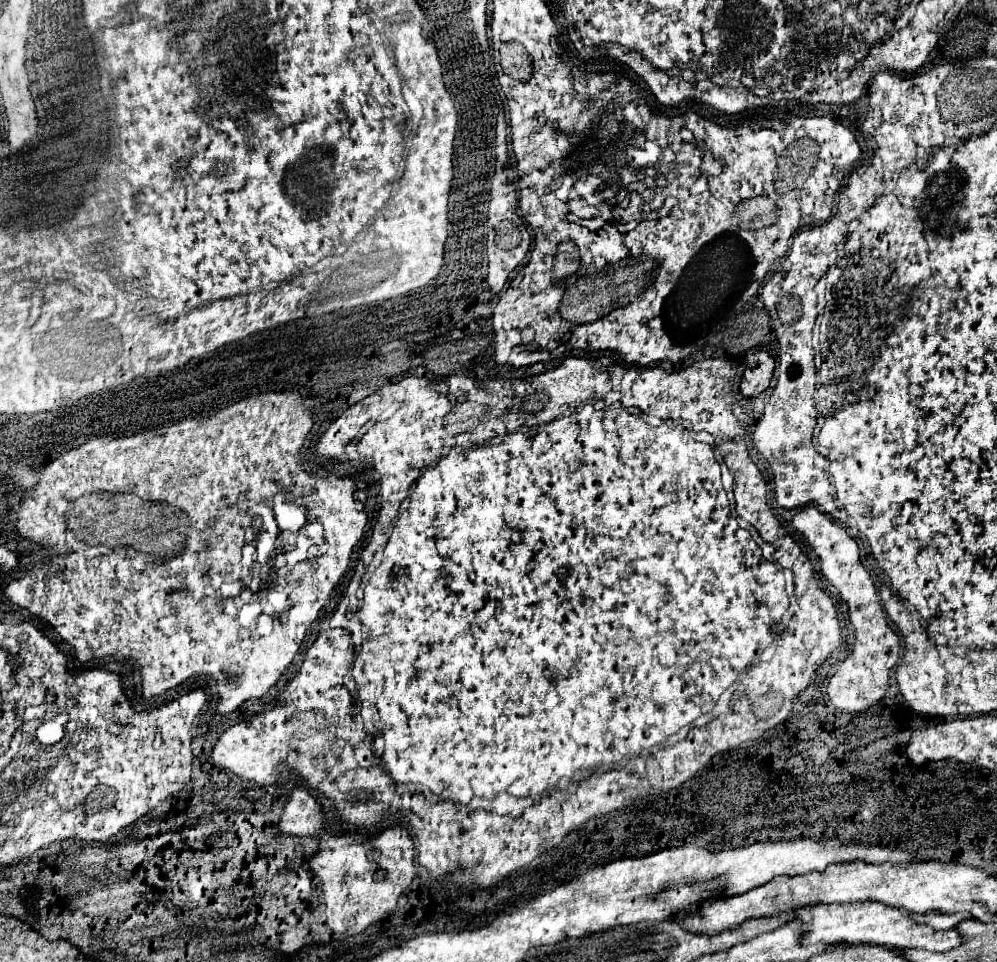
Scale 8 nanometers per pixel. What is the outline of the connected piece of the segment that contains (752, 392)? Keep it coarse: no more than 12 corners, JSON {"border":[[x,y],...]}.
{"border":[[760,352],[760,364],[746,368],[740,392],[748,398],[768,388],[774,358]]}

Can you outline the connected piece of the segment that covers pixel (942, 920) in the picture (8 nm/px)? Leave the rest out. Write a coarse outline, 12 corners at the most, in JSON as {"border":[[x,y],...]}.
{"border":[[914,914],[918,922],[928,922],[936,930],[956,928],[960,914]]}

